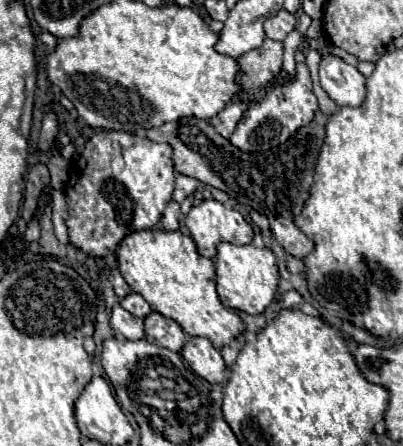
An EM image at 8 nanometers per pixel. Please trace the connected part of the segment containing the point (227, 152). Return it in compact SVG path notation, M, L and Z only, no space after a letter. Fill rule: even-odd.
M318 111L314 119L300 127L284 145L264 151L246 153L240 151L210 125L210 121L200 121L196 117L184 117L180 121L164 123L146 133L148 139L158 143L170 143L174 149L176 171L194 177L206 185L212 185L228 193L238 203L256 209L258 213L272 217L294 219L302 213L306 199L310 197L312 177L316 169L316 159L326 137L326 117Z

